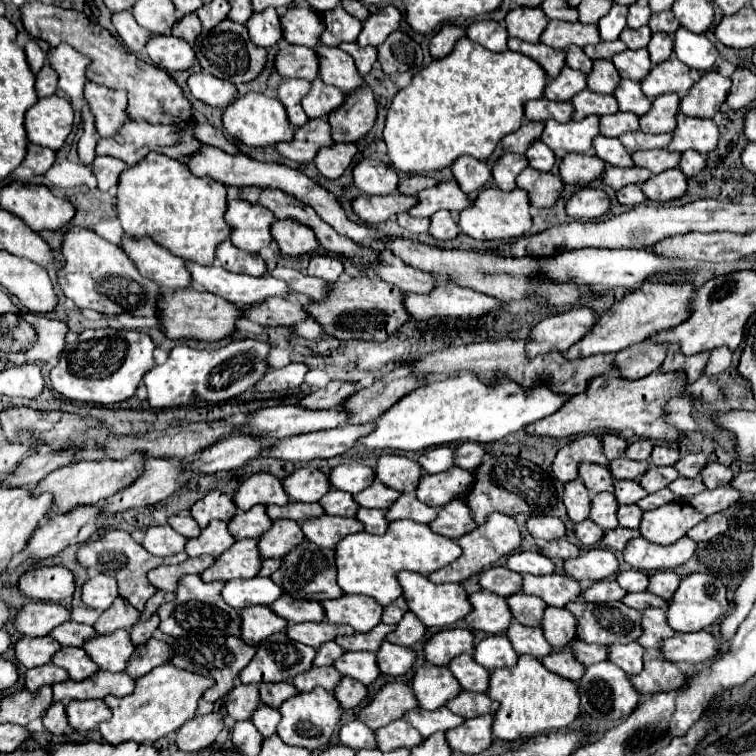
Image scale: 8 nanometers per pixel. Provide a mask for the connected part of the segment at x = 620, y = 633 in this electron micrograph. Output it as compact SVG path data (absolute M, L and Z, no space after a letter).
M571 601L565 605L577 619L577 639L585 643L611 645L631 643L641 635L641 611L635 611L621 601L585 603Z

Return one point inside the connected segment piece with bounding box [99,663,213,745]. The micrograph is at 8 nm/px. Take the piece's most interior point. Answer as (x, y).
(164, 699)

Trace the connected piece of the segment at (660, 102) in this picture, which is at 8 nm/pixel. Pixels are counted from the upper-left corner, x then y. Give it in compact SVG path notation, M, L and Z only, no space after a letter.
M675 93L659 95L651 109L639 117L639 131L643 133L671 133L675 129L675 113L679 111L679 97Z

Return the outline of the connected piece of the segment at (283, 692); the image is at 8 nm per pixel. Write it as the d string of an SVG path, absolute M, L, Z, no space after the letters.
M283 681L283 683L261 683L259 693L261 693L263 703L267 703L269 707L279 707L279 703L289 699L291 695L297 695L297 689L287 681Z

